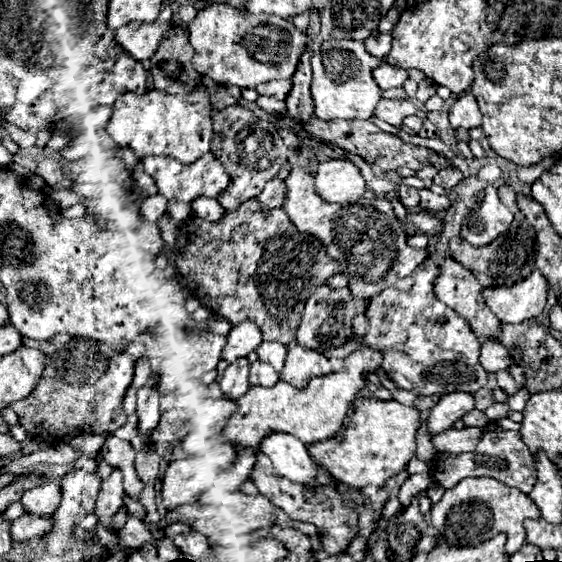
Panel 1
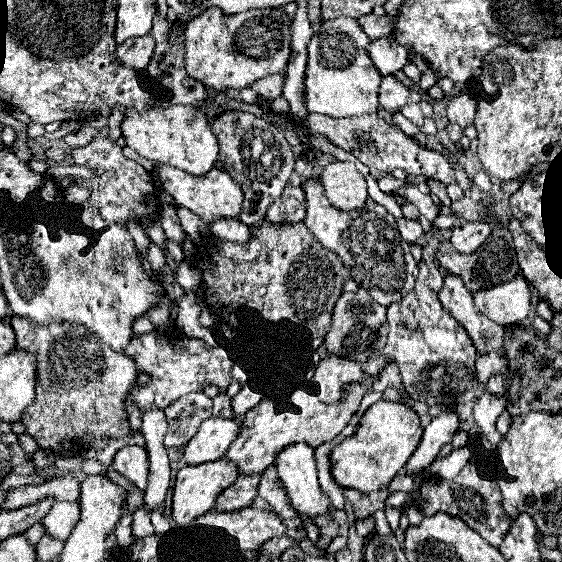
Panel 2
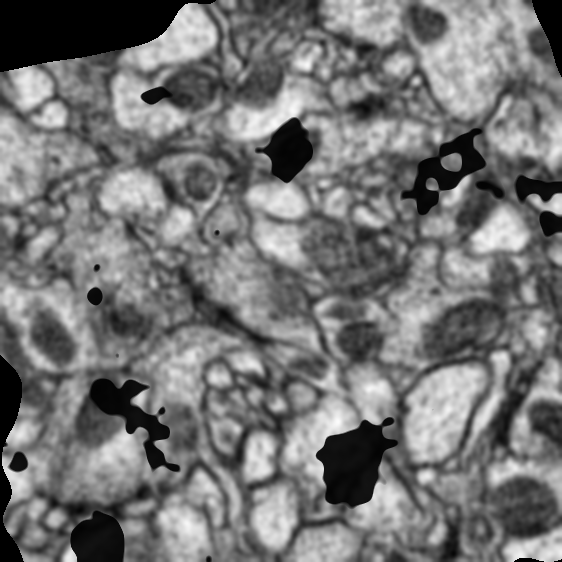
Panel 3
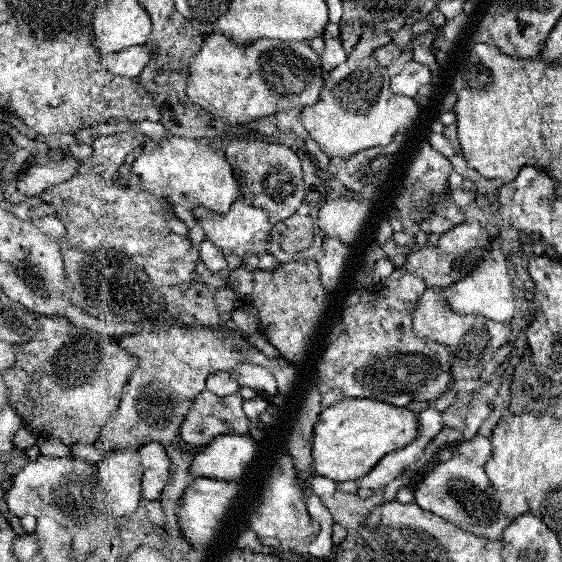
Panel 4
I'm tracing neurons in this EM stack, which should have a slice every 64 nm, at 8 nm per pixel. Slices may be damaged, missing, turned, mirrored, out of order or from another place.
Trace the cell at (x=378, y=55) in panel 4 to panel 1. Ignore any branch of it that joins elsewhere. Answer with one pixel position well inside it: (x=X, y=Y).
(x=379, y=47)

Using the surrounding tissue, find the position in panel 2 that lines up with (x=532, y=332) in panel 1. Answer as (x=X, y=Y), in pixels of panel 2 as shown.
(x=522, y=334)

